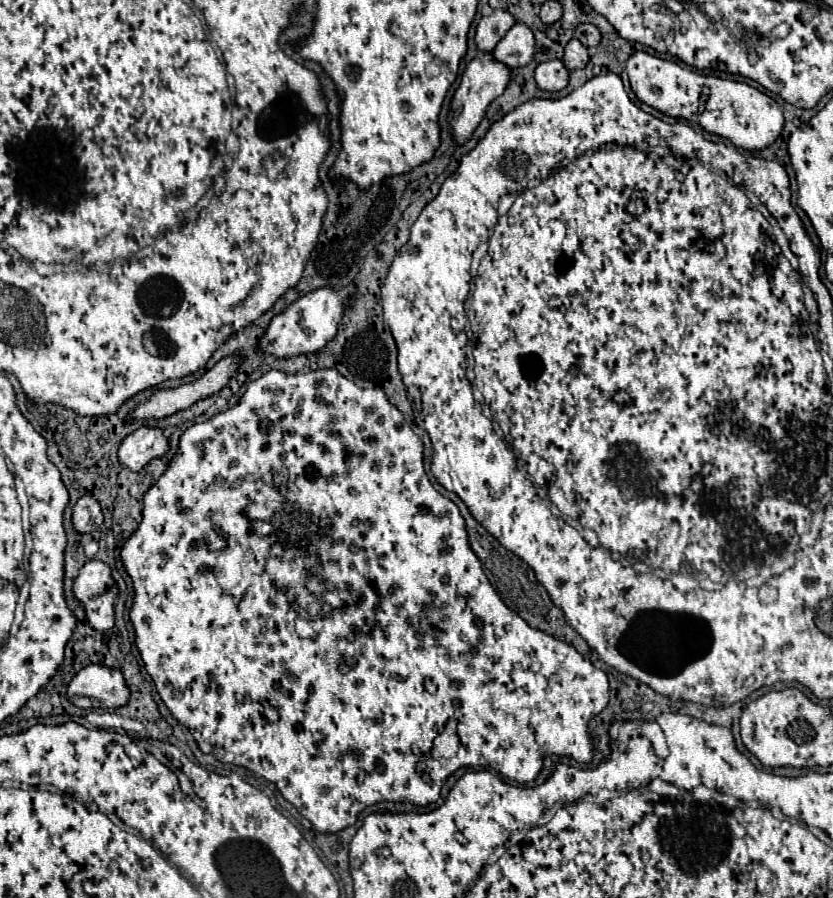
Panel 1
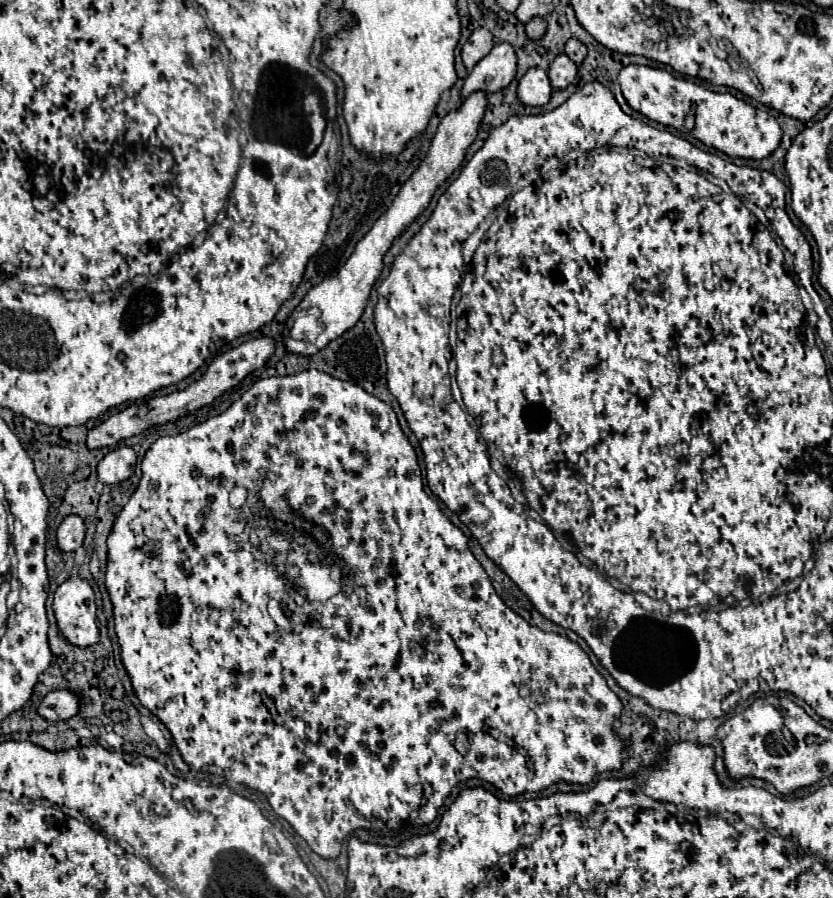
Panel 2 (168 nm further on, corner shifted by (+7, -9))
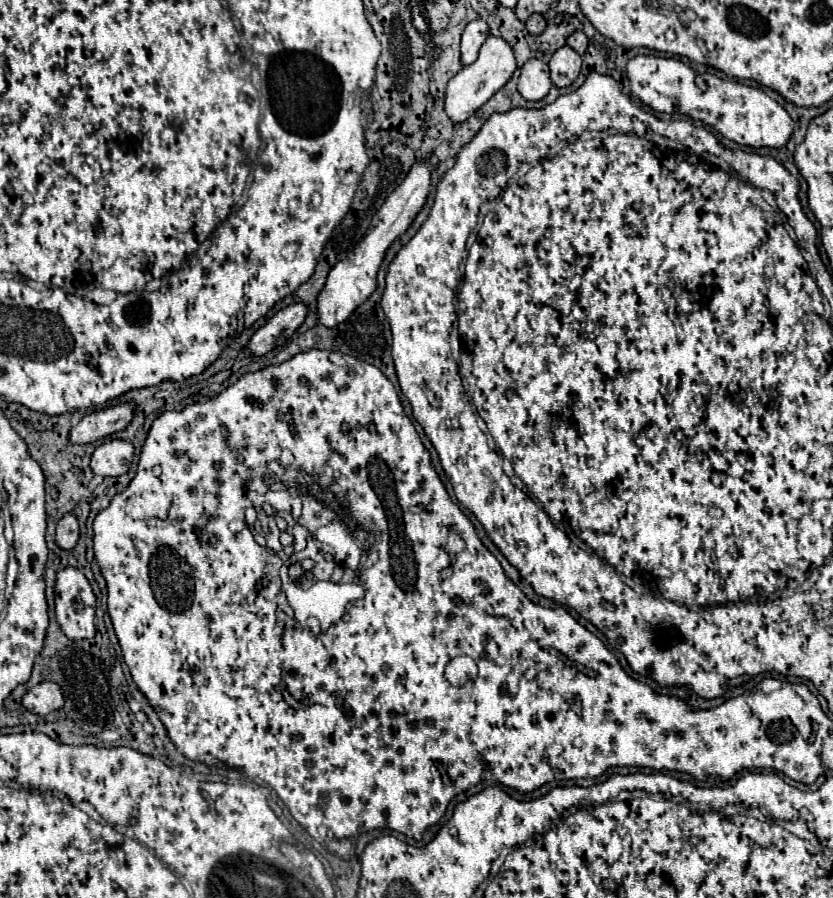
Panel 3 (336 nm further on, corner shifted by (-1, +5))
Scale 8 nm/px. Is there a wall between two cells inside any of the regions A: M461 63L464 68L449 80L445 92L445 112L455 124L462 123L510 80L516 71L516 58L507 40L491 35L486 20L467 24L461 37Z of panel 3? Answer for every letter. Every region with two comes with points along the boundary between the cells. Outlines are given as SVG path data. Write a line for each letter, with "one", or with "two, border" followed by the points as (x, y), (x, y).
A: two, border (490, 34), (479, 47), (474, 61), (464, 65)

